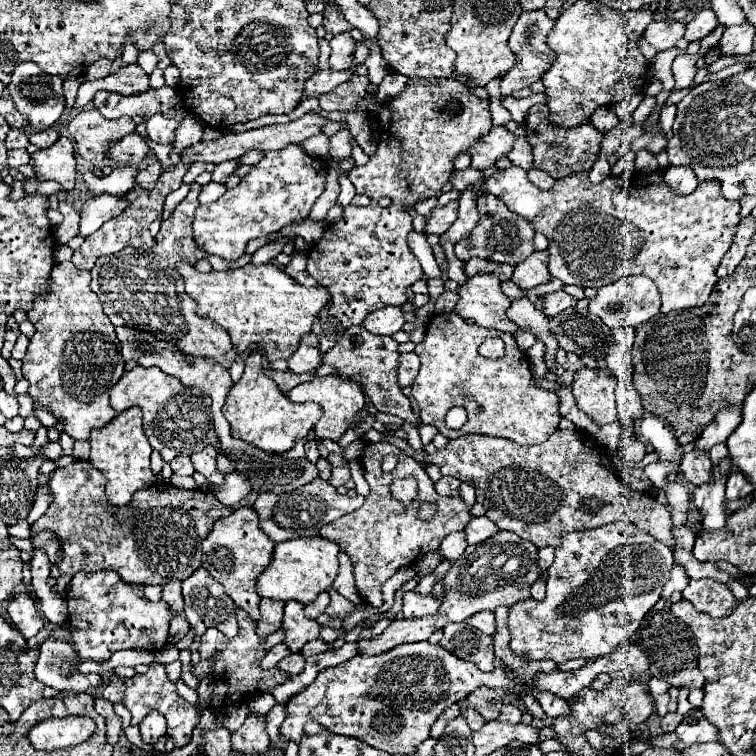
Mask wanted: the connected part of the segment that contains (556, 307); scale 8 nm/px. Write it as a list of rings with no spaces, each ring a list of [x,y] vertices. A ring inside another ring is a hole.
[[[555,291],[555,293],[545,295],[545,309],[543,309],[543,313],[545,313],[547,317],[555,317],[555,315],[559,315],[561,311],[573,307],[575,303],[577,303],[575,297],[567,295],[565,291]]]

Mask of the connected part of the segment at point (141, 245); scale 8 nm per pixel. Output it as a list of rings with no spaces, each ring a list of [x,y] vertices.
[[[177,163],[175,169],[165,171],[165,173],[159,177],[155,189],[151,189],[151,191],[139,191],[139,189],[131,191],[131,193],[129,193],[129,201],[131,201],[129,209],[123,211],[119,217],[109,219],[107,223],[103,223],[93,235],[85,237],[85,243],[83,243],[77,251],[73,251],[73,265],[75,265],[77,269],[87,269],[87,271],[89,271],[89,269],[93,267],[93,263],[95,263],[101,255],[117,253],[117,251],[121,251],[121,249],[127,247],[127,245],[129,245],[129,247],[135,247],[135,249],[151,249],[151,247],[153,247],[153,237],[151,237],[149,227],[151,223],[163,213],[163,201],[165,201],[165,197],[167,197],[171,191],[175,191],[175,189],[181,187],[185,171],[187,171],[187,165]]]

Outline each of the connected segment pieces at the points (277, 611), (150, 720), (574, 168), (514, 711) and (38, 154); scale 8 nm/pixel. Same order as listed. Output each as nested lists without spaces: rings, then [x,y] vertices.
[[[261,599],[259,607],[261,607],[261,621],[257,623],[257,635],[267,637],[267,635],[275,633],[277,629],[281,629],[285,603],[275,601],[275,599]]]
[[[151,711],[143,719],[143,723],[139,725],[141,737],[147,744],[156,743],[157,739],[165,735],[165,729],[167,729],[167,725],[165,725],[165,719],[163,719],[163,715],[159,711]]]
[[[537,103],[529,109],[529,115],[525,119],[525,129],[527,129],[527,139],[533,147],[533,157],[535,157],[535,169],[541,169],[549,173],[553,179],[561,179],[571,173],[589,173],[593,163],[599,157],[601,151],[601,137],[603,133],[597,131],[591,123],[573,127],[573,129],[561,129],[553,127],[547,121],[549,107],[545,103]]]
[[[503,705],[499,719],[509,721],[509,723],[519,723],[521,721],[521,711],[515,705]]]
[[[61,135],[51,147],[37,149],[33,153],[37,165],[35,173],[43,179],[53,179],[61,183],[65,191],[71,191],[75,185],[75,149],[73,143]]]

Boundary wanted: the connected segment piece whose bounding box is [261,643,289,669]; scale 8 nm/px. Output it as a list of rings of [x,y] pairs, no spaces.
[[[281,643],[281,645],[275,645],[265,657],[263,657],[263,661],[261,661],[261,667],[263,669],[271,669],[271,667],[275,667],[285,655],[289,655],[289,651],[287,651],[287,645],[285,643]]]

